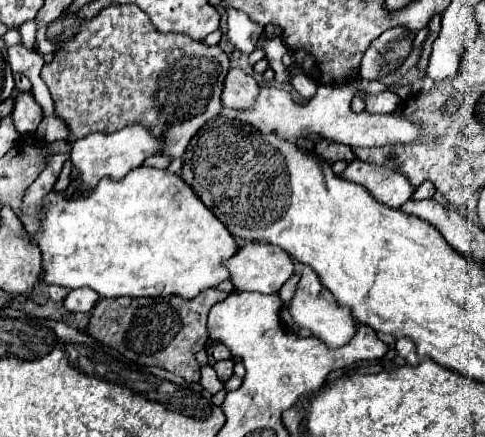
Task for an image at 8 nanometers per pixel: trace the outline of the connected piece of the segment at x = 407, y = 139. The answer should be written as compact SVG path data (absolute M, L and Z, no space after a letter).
M361 79L353 85L344 87L332 87L332 85L320 85L316 95L306 105L296 105L290 97L290 93L276 89L276 87L260 87L260 97L252 109L236 111L236 109L222 109L220 115L226 117L238 117L242 121L248 121L260 131L276 131L284 139L296 139L308 133L326 137L336 143L344 143L348 147L386 147L386 145L414 145L420 137L422 125L408 121L402 113L354 113L350 109L350 101L357 91L357 86L365 86L365 92L387 88L379 80Z

